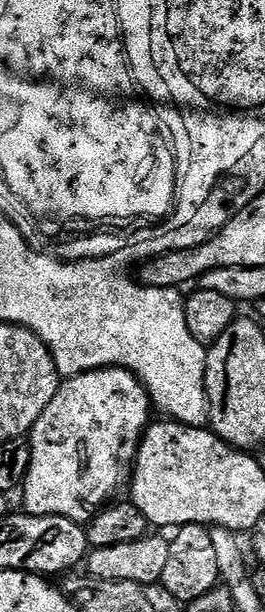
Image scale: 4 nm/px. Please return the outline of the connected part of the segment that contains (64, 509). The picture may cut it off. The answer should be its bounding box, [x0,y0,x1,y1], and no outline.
[20,368,152,522]

